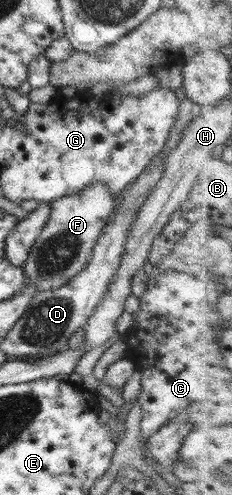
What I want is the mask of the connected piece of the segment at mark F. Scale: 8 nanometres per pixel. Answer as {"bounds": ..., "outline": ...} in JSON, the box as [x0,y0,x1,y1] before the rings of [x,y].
{"bounds":[20,184,115,291],"outline":[[[93,184],[75,195],[67,195],[50,203],[50,212],[33,240],[25,261],[20,265],[25,281],[38,291],[65,285],[87,263],[92,245],[101,233],[115,199],[103,184]]]}

